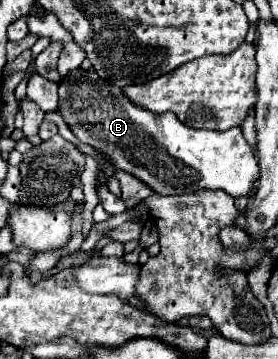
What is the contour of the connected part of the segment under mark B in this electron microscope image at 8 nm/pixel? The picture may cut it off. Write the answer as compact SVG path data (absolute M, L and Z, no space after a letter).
M76 68L66 78L58 82L58 112L70 126L72 134L104 154L118 170L124 170L138 180L142 180L146 186L150 186L156 194L186 194L196 192L200 188L208 190L224 190L230 196L248 196L252 184L258 180L258 162L248 146L248 142L242 136L240 128L230 128L226 132L212 132L212 130L196 130L178 120L172 112L164 112L162 116L138 108L138 104L130 102L130 98L124 96L122 88L104 82L94 70L82 70Z

